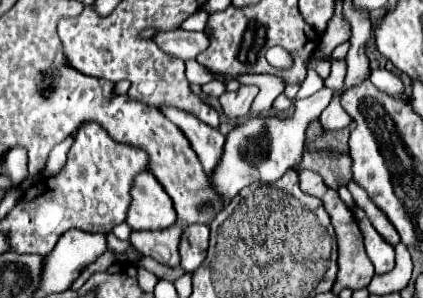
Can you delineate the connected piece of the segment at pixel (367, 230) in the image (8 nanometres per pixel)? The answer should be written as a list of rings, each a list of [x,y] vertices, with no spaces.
[[[360,207],[354,209],[354,217],[362,229],[364,235],[364,245],[366,245],[366,253],[370,257],[370,261],[376,267],[376,273],[388,273],[394,269],[394,247],[390,243],[386,243],[378,231],[372,227],[372,223],[368,221],[368,217],[364,215],[364,211]]]

